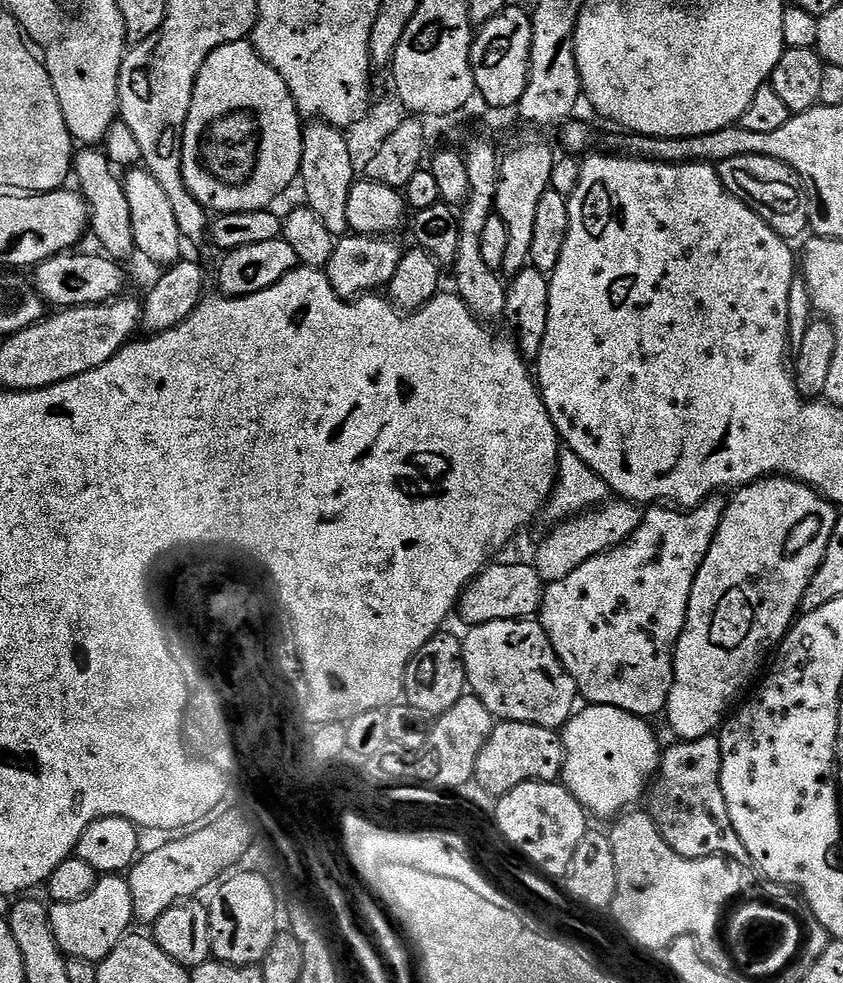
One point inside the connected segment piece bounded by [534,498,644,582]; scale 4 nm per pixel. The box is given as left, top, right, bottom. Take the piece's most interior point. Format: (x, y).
(582, 537)

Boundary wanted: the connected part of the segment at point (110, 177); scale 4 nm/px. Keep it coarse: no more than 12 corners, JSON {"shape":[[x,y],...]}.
{"shape":[[103,151],[75,153],[71,175],[99,251],[136,252],[121,177]]}

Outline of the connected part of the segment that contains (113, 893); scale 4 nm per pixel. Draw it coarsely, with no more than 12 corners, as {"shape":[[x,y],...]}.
{"shape":[[120,874],[82,902],[52,904],[65,957],[105,960],[134,924]]}

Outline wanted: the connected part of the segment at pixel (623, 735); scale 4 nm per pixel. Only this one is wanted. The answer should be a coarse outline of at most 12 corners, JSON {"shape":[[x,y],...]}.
{"shape":[[588,704],[564,725],[562,783],[611,821],[662,744],[645,717]]}

